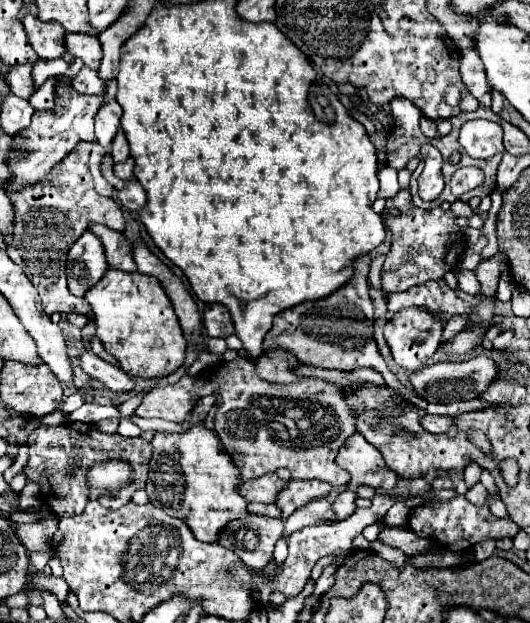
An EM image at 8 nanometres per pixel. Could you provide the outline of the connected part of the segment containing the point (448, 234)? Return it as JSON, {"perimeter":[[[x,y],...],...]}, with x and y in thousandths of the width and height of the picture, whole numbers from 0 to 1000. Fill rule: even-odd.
{"perimeter":[[[762,302],[740,321],[728,324],[728,337],[721,340],[721,347],[725,363],[740,376],[740,398],[721,427],[721,465],[728,472],[762,469],[774,459],[800,456],[808,449],[830,449],[842,437],[860,433],[868,411],[879,401],[879,382],[875,372],[860,363],[860,347],[853,337],[796,337],[781,331],[774,305]]]}

